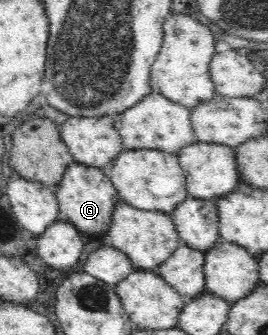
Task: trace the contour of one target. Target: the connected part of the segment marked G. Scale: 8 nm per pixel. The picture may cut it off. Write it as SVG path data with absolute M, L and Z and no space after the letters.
M78 162L69 164L63 180L57 186L56 197L60 206L59 221L70 222L88 240L95 236L97 244L105 242L106 232L111 226L113 212L119 202L118 192L107 170L91 168Z

